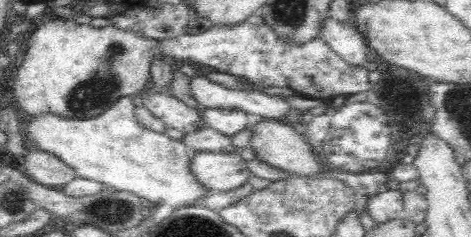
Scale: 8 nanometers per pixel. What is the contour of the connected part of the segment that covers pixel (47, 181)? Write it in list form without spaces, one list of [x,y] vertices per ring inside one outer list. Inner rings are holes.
[[[31,149],[26,156],[26,177],[44,187],[61,189],[76,179],[75,171],[50,153]]]

